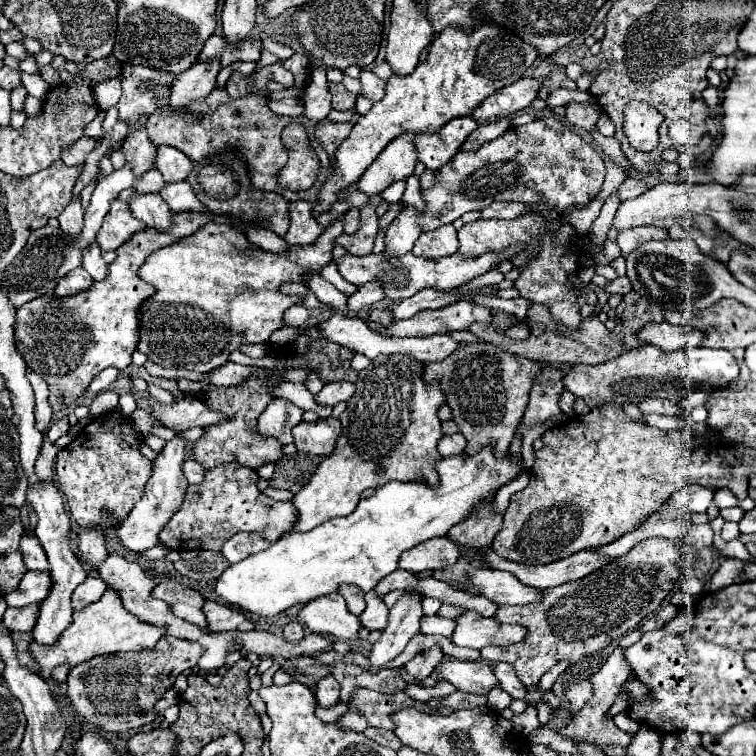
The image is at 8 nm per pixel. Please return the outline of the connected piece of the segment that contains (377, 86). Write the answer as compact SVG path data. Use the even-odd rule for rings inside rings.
M363 70L361 72L361 94L365 98L369 98L371 102L377 102L383 98L385 94L385 82L379 80L371 70Z

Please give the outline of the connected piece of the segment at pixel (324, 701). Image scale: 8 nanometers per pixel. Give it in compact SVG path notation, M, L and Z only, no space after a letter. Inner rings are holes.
M325 676L319 684L317 684L317 706L321 708L333 708L339 702L339 684L333 676Z

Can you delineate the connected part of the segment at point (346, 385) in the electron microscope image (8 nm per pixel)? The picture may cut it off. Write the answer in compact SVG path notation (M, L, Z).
M339 380L339 382L331 382L331 384L325 384L323 390L315 396L315 400L319 404L327 404L327 406L333 406L339 402L345 402L353 396L355 392L355 384L353 382L345 382L345 380Z

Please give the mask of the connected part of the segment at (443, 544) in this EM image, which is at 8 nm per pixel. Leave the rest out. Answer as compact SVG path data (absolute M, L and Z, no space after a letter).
M447 536L443 538L433 538L433 540L425 540L421 544L417 544L415 548L407 550L405 554L401 554L399 560L399 568L409 570L413 574L425 572L425 570L441 570L447 566L453 566L459 558L459 548L453 540L449 540Z

